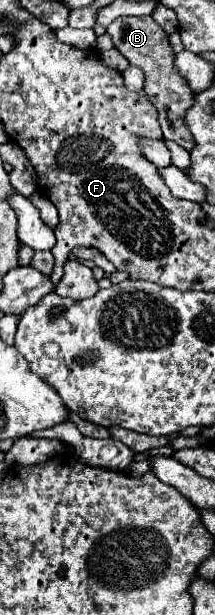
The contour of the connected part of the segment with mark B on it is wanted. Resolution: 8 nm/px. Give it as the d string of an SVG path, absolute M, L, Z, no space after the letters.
M121 16L107 26L107 34L113 38L115 48L131 64L145 70L145 94L159 110L159 124L165 140L173 140L189 152L195 142L191 140L191 132L187 132L187 124L183 124L183 116L187 108L191 108L195 92L191 92L191 88L187 88L187 80L175 72L175 52L171 50L169 36L151 16Z

